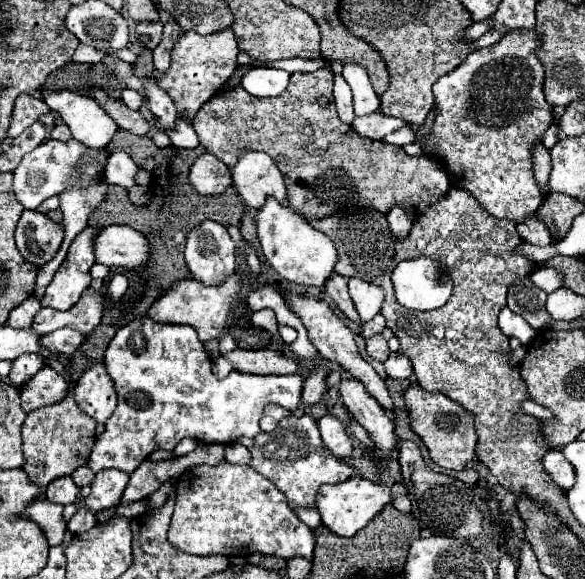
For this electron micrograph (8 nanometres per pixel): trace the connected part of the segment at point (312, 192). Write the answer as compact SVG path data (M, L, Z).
M321 67L315 73L293 73L289 87L283 91L283 95L277 95L277 97L255 97L247 93L241 85L237 85L231 91L223 91L211 97L197 111L193 119L193 129L199 135L201 145L229 167L237 163L239 151L245 151L245 149L263 151L271 155L279 171L285 175L289 207L305 219L311 219L311 217L321 219L327 215L347 213L361 207L375 207L377 211L387 213L393 205L399 205L415 221L419 213L423 213L431 203L439 201L445 195L449 187L449 177L439 165L439 161L435 161L429 155L409 157L397 145L363 139L359 133L353 131L351 125L343 123L337 117L337 109L333 107L333 103L327 109L323 109L317 103L319 95L325 95L325 97L333 95L333 71L329 67Z

